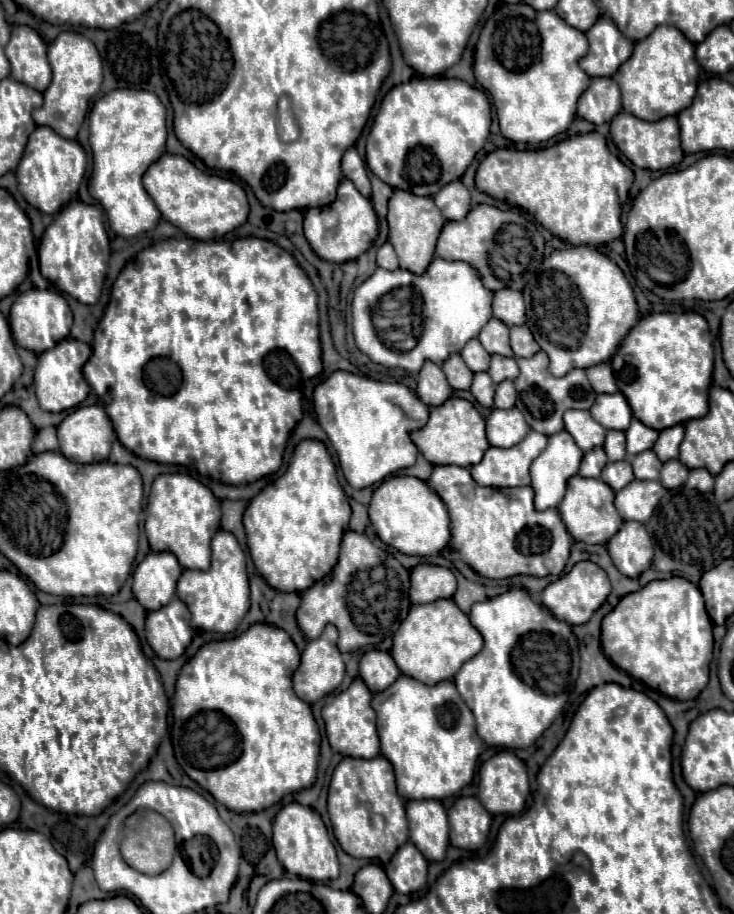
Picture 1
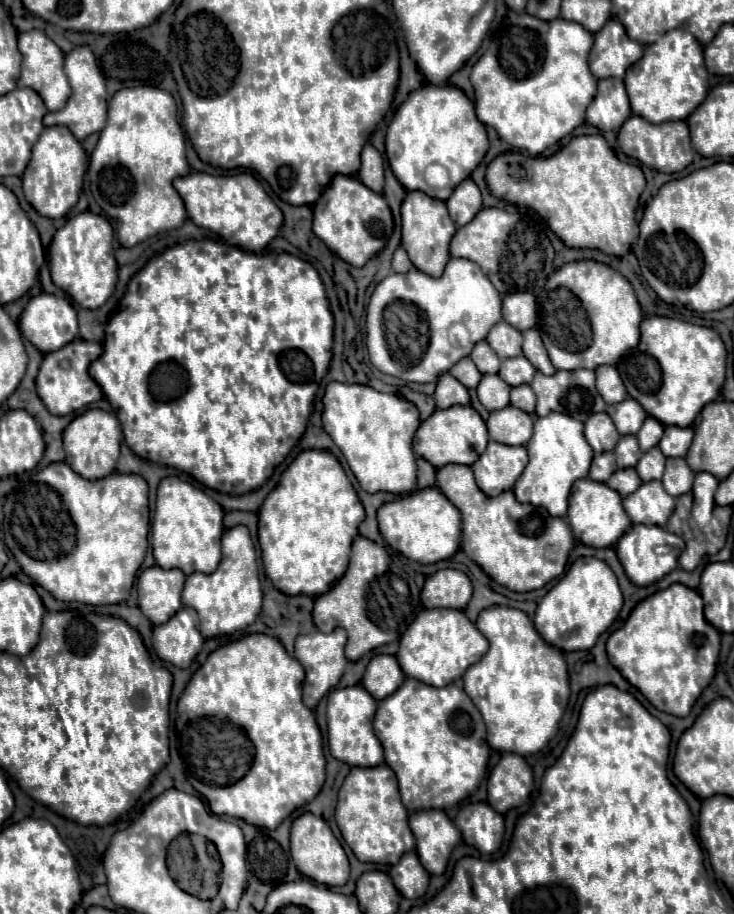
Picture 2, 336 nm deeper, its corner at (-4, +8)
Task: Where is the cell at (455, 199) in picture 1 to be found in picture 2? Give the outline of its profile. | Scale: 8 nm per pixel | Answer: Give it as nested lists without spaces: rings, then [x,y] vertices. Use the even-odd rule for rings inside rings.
[[[465,179],[463,183],[459,183],[459,187],[455,187],[455,191],[451,193],[451,197],[445,203],[447,203],[451,219],[459,227],[469,223],[477,215],[477,211],[483,207],[481,191],[471,179]]]

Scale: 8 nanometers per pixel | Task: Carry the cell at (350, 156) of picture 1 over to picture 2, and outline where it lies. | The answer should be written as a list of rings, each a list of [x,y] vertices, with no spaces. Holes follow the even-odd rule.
[[[367,143],[361,151],[361,169],[355,173],[355,177],[375,193],[383,191],[383,159],[371,143]]]

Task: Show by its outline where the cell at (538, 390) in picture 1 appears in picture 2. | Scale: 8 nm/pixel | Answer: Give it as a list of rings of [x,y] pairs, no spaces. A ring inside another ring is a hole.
[[[541,371],[535,373],[533,381],[531,381],[531,389],[537,395],[537,417],[549,415],[551,411],[557,413],[565,413],[571,415],[577,421],[585,421],[591,413],[597,411],[605,411],[607,403],[603,401],[603,397],[599,395],[597,387],[595,387],[595,371],[557,371],[553,375],[543,375]]]

